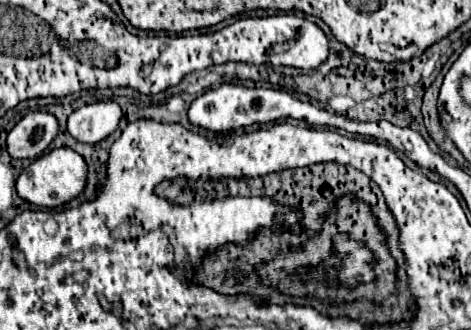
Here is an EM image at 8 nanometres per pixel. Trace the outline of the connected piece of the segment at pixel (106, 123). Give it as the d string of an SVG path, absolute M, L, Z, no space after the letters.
M98 101L76 109L68 117L68 133L80 143L98 143L116 131L122 109L116 101Z

